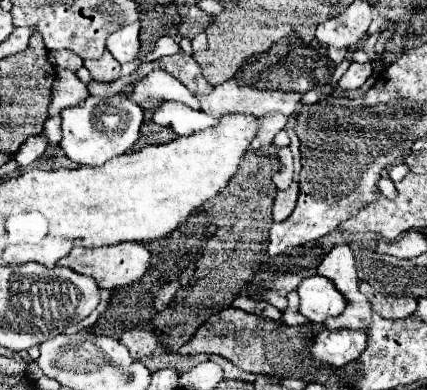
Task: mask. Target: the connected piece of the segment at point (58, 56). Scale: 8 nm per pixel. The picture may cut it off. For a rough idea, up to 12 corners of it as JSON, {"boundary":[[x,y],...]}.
{"boundary":[[48,51],[58,69],[78,71],[82,59],[72,51]]}

